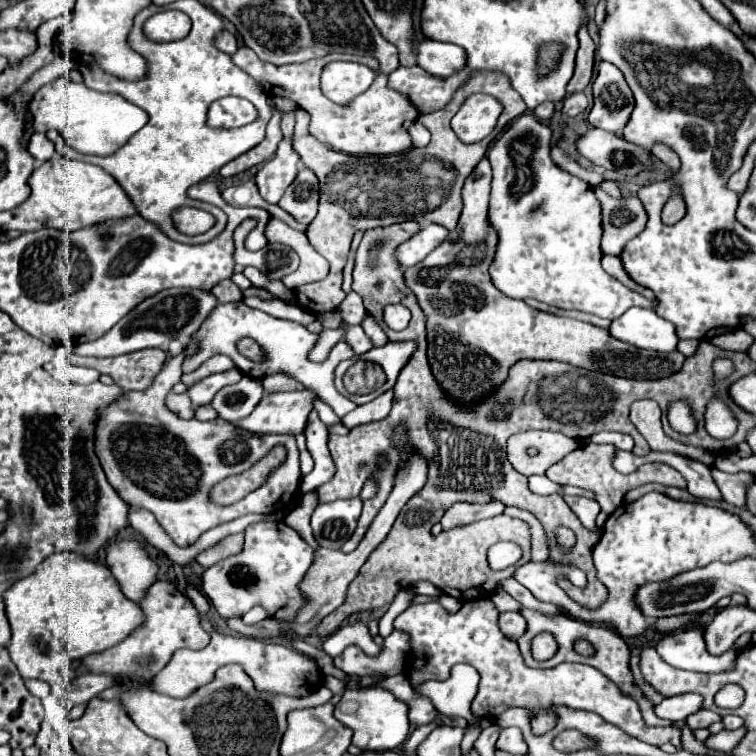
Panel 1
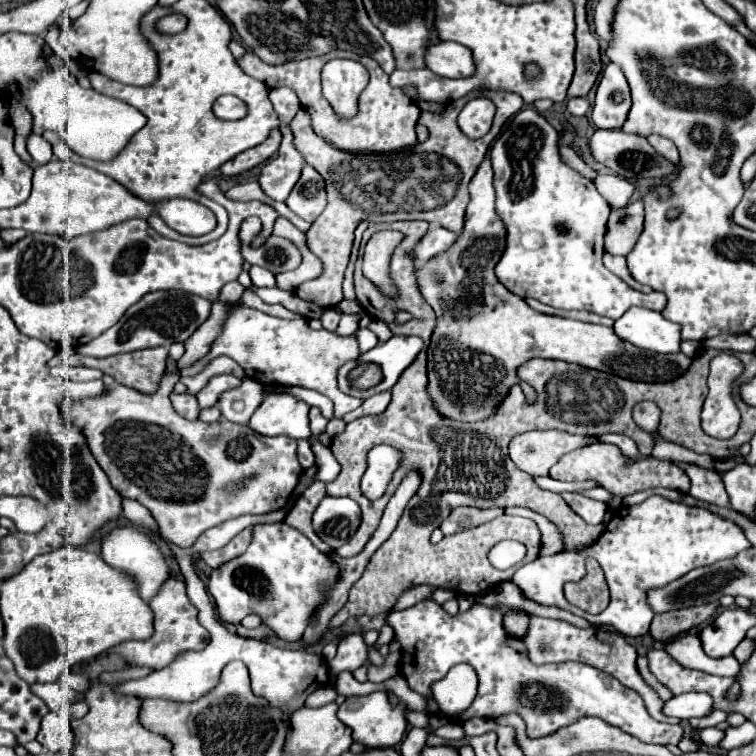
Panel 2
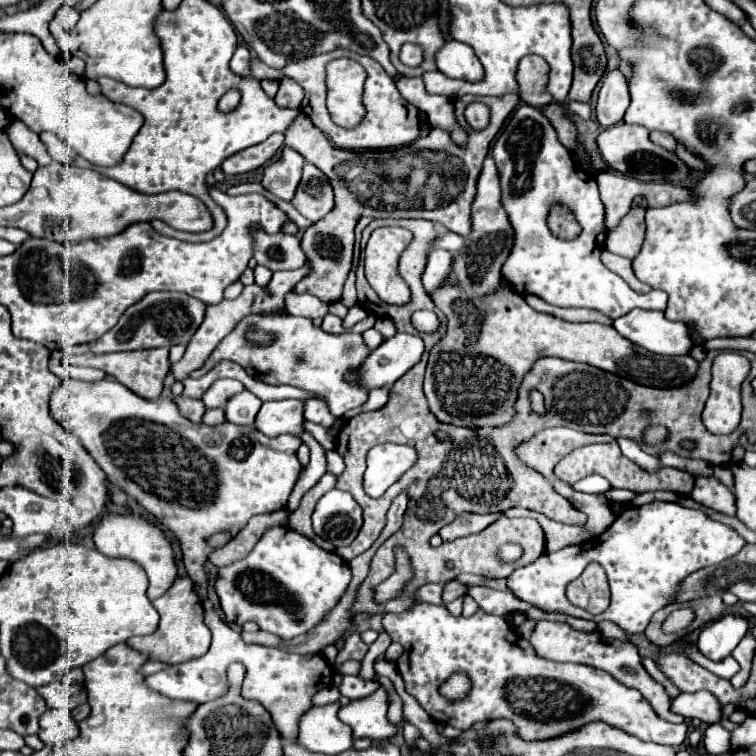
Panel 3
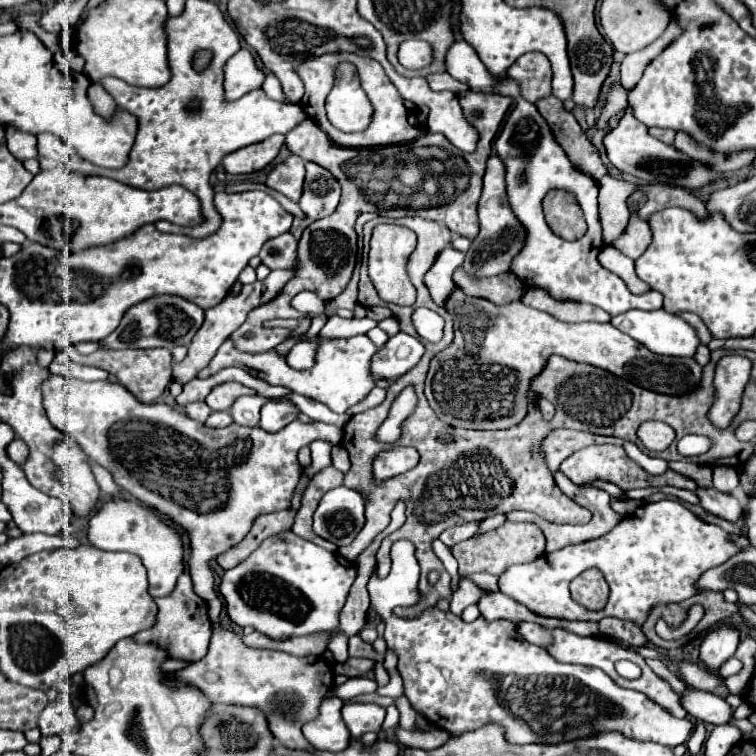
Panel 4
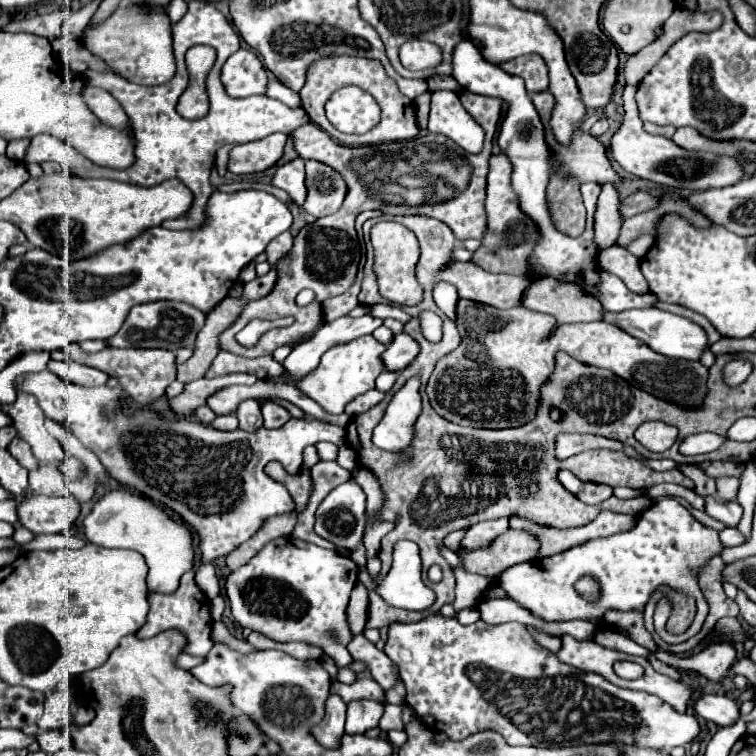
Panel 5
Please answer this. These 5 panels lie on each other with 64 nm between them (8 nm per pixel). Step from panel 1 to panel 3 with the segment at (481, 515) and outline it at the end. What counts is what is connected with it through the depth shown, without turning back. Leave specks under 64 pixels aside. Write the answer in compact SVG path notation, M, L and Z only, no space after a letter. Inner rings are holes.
M464 514L464 516L458 516L452 524L446 524L444 528L441 528L439 535L446 542L446 540L456 540L456 538L462 538L468 534L476 534L476 532L484 530L484 526L492 522L492 518L498 518L498 514L484 514L484 516Z

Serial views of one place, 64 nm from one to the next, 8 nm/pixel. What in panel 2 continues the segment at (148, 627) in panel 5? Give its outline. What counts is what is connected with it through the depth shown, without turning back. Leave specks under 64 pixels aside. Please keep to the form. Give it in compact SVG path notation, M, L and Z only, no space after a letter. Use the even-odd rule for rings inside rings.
M170 578L164 584L164 588L160 590L160 594L154 596L148 604L152 606L152 612L156 616L154 636L145 640L128 640L124 644L112 648L110 652L122 654L128 662L132 662L132 666L150 666L154 670L160 670L164 664L174 662L174 658L182 652L198 652L198 650L206 648L206 644L210 642L210 634L204 626L200 626L198 610L190 602L190 598L186 596L186 584L184 582Z

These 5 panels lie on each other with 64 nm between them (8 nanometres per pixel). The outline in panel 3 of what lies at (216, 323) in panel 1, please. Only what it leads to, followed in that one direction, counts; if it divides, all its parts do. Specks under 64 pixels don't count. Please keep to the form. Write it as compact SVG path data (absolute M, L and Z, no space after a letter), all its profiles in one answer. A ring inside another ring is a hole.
M252 314L252 316L244 318L218 344L218 348L212 352L212 356L206 360L206 364L202 368L198 368L196 372L192 372L192 378L204 376L220 360L230 360L230 362L240 364L248 374L256 376L258 380L262 380L266 384L288 384L288 386L312 392L318 398L322 398L324 402L328 402L328 408L334 416L344 416L344 412L364 404L364 400L368 398L366 388L350 386L348 380L344 378L348 370L360 368L364 364L364 360L368 358L368 354L370 354L370 348L364 344L360 334L340 334L340 336L328 334L328 332L322 332L322 328L314 328L312 320L302 318L302 316ZM248 326L258 328L258 330L266 330L266 332L274 332L276 340L266 348L248 344L244 338Z

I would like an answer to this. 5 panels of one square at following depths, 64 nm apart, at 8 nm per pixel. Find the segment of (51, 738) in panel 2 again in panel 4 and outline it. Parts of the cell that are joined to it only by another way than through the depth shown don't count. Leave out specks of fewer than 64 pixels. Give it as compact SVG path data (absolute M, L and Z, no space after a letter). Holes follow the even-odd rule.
M50 702L38 720L38 728L42 734L54 734L54 726L78 726L78 720L74 716L74 708L64 702L64 704L56 704Z

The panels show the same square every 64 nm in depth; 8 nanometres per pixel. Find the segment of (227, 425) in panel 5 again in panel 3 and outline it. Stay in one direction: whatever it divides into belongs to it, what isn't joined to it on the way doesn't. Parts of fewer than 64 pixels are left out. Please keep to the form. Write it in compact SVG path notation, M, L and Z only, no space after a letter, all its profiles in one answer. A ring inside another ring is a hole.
M222 408L208 410L208 412L204 414L204 420L202 420L202 422L204 422L204 424L208 424L208 426L216 426L216 424L222 424L222 422L226 422L224 410L222 410Z

